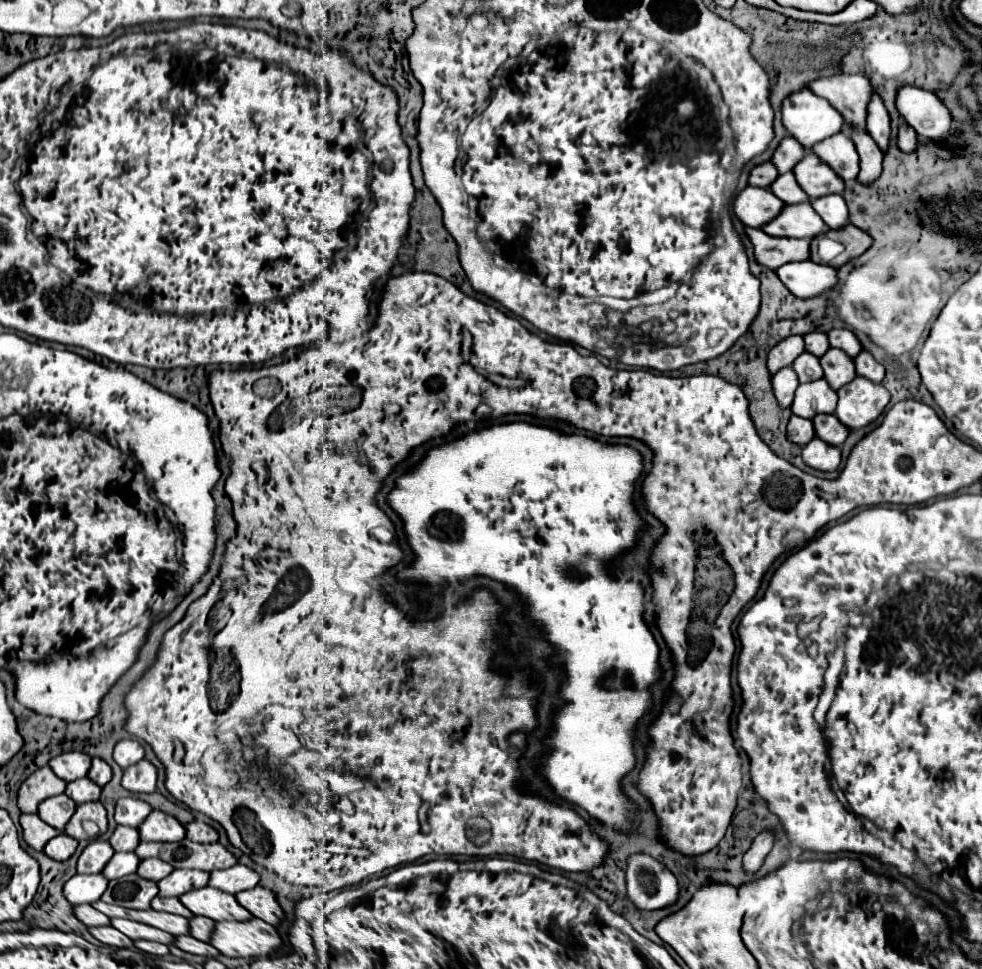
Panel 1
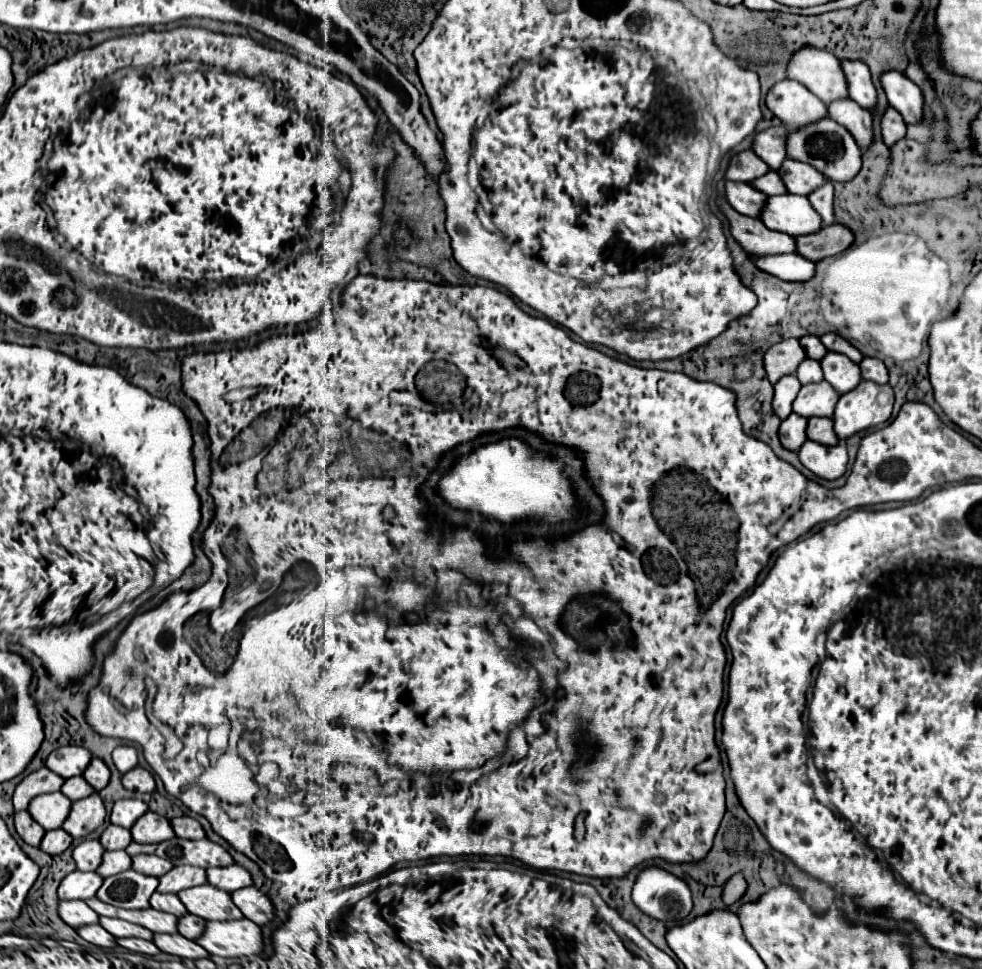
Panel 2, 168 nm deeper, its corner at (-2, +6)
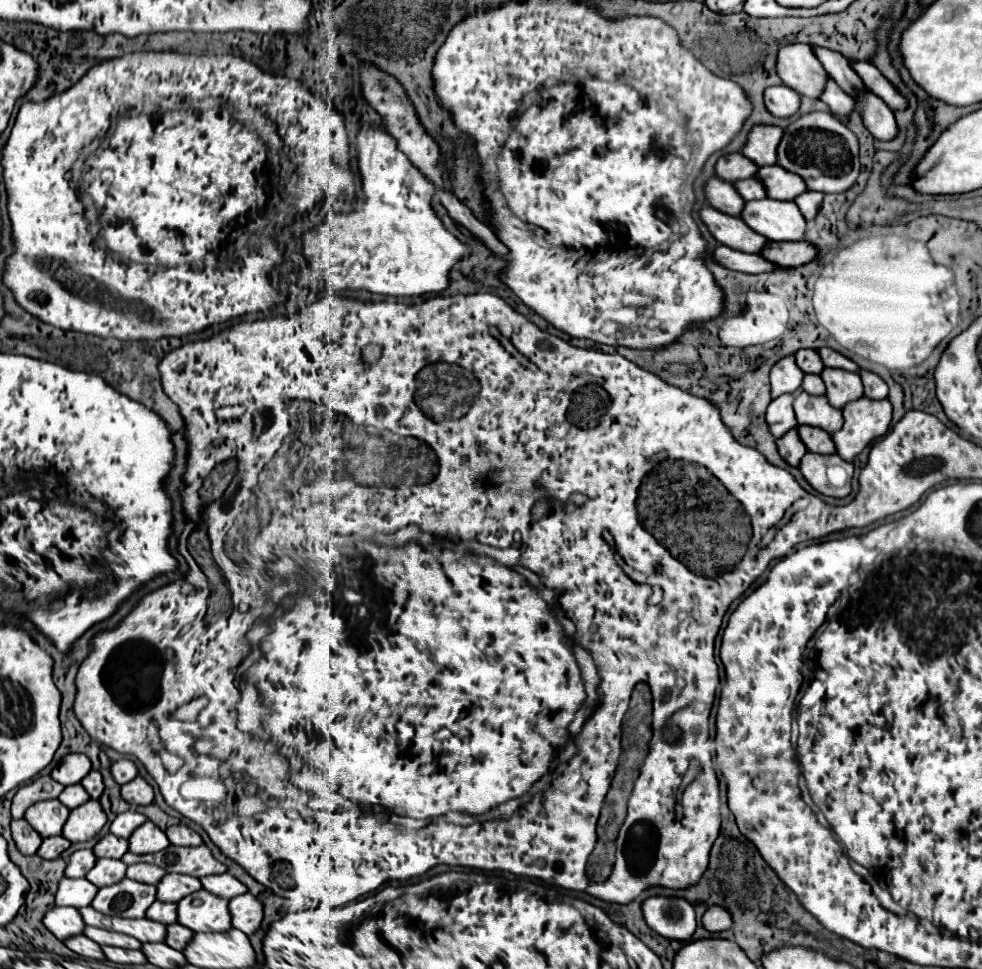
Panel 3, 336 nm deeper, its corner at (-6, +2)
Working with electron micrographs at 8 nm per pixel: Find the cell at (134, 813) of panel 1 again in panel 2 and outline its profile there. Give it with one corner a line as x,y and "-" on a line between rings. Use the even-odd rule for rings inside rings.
122,798
114,804
110,820
112,824
120,824
124,828
132,828
132,824
148,812
148,804
138,798

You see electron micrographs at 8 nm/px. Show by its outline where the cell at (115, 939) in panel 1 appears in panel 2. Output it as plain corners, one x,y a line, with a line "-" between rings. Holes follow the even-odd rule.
88,924
88,926
80,926
78,928
78,934
90,942
90,944
96,944
100,948
108,948
108,950
114,950
118,944
116,944
116,936
108,934
108,930
104,930
100,924

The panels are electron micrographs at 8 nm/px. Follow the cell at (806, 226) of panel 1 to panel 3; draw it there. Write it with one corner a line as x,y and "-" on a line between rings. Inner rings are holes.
770,198
752,200
744,204
740,220
760,236
774,242
802,240
806,232
806,220
794,202
780,202

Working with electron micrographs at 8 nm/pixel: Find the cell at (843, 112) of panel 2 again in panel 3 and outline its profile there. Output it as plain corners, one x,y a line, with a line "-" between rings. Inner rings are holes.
828,78
826,86
824,86
824,92
820,94
820,100
824,104
828,104
828,108
834,114
850,114
854,110
852,96
848,96
844,90
840,90
840,86
832,78

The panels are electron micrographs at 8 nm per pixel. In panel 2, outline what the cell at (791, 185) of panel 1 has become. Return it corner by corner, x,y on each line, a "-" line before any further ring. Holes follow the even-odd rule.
770,170
768,174
756,178
756,180
752,182
752,186
758,188
760,192
768,194
768,196
774,196
774,194
788,194
788,188
784,186
782,176
780,176
776,170

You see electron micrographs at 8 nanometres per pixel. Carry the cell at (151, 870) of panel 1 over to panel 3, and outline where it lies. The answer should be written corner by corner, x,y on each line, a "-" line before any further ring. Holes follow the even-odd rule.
132,864
126,870
126,878
142,884
158,884
166,872
154,864

